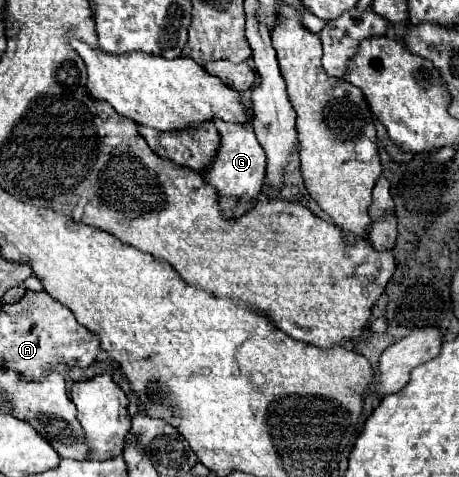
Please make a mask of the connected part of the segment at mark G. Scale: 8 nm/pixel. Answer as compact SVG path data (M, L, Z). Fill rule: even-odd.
M214 120L214 124L220 134L220 146L210 166L206 166L206 170L202 172L202 176L206 184L216 188L222 216L228 220L234 220L234 218L240 218L244 212L248 212L258 202L258 196L264 184L264 174L266 174L266 156L264 156L262 146L256 140L250 120L242 124Z

